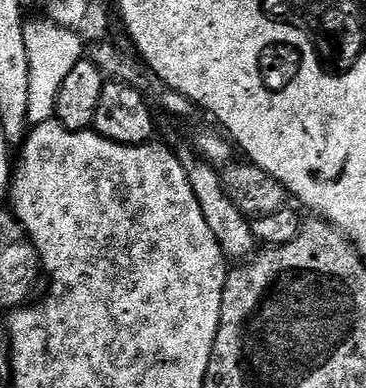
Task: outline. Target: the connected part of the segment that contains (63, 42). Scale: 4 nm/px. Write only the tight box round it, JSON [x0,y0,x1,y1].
[25,16,83,123]

